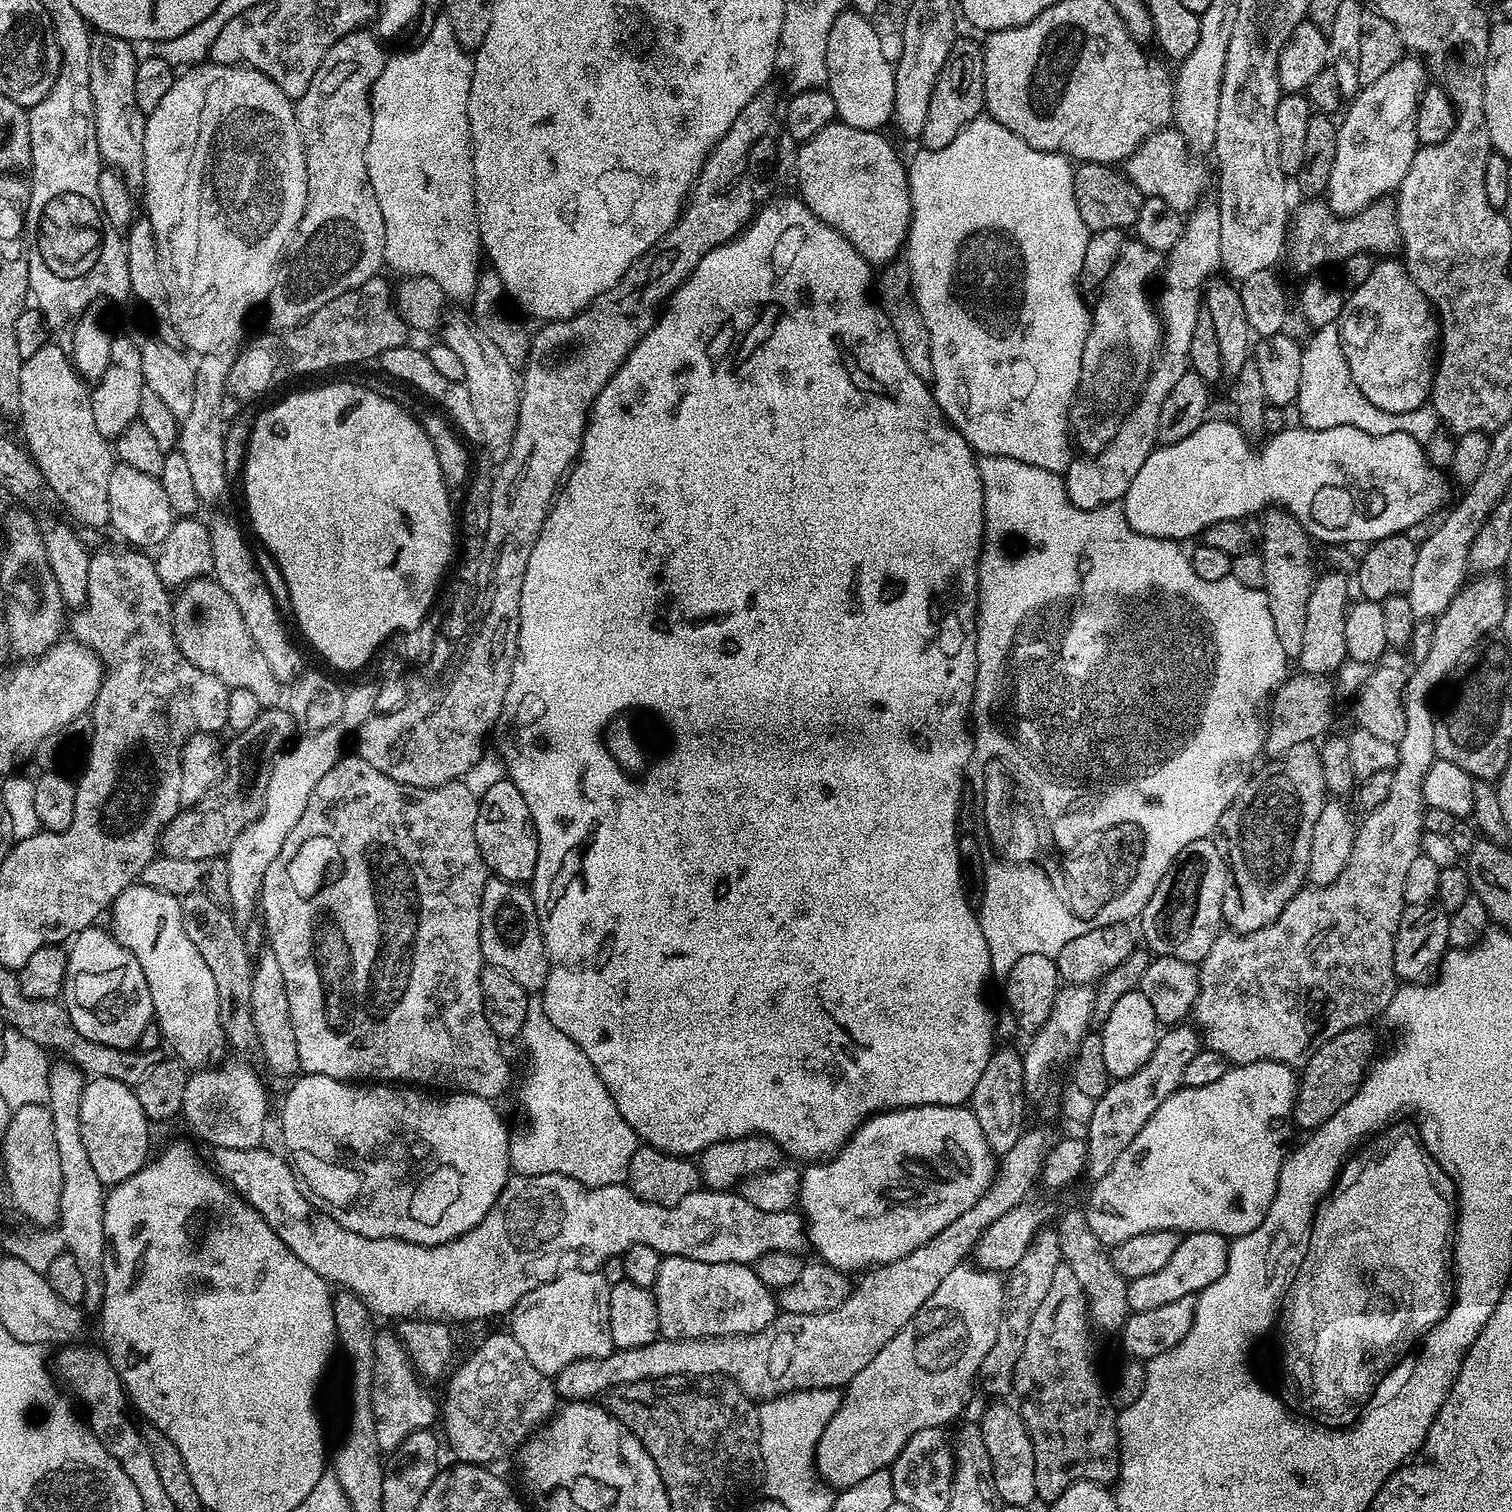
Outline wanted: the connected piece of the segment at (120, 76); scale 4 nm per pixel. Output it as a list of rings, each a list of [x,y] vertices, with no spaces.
[[[101,35],[92,45],[90,54],[90,94],[94,98],[94,122],[100,159],[109,169],[119,172],[121,178],[132,190],[143,189],[144,186],[144,121],[146,114],[138,110],[134,102],[134,70],[138,56],[132,53],[133,45],[117,36]]]

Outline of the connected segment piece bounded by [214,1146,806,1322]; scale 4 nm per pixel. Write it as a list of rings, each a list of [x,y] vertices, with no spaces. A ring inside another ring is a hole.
[[[268,1146],[247,1148],[246,1150],[222,1148],[215,1153],[216,1165],[214,1165],[214,1168],[227,1181],[237,1197],[243,1200],[244,1203],[251,1204],[252,1209],[270,1226],[270,1230],[274,1230],[274,1234],[278,1234],[278,1238],[282,1238],[282,1242],[286,1242],[286,1246],[295,1256],[302,1258],[302,1262],[306,1262],[306,1266],[310,1266],[310,1270],[314,1270],[323,1280],[328,1281],[329,1285],[339,1286],[341,1289],[353,1292],[355,1296],[360,1296],[369,1312],[375,1314],[377,1317],[396,1316],[395,1318],[412,1318],[417,1316],[430,1320],[453,1322],[452,1320],[484,1320],[487,1316],[500,1316],[503,1312],[505,1315],[511,1313],[513,1306],[526,1294],[530,1294],[530,1290],[534,1290],[538,1286],[550,1282],[559,1272],[570,1268],[580,1268],[583,1272],[594,1272],[603,1269],[606,1258],[623,1256],[626,1250],[630,1250],[630,1246],[638,1246],[639,1244],[654,1246],[654,1250],[658,1250],[661,1257],[681,1256],[682,1258],[694,1258],[698,1262],[710,1262],[711,1264],[714,1262],[726,1262],[727,1264],[746,1265],[751,1265],[758,1258],[762,1258],[762,1254],[773,1252],[774,1250],[800,1254],[803,1253],[803,1248],[806,1248],[806,1221],[799,1211],[767,1212],[766,1210],[758,1210],[758,1206],[750,1206],[750,1202],[746,1202],[746,1198],[742,1198],[732,1190],[727,1192],[697,1190],[686,1198],[682,1198],[682,1202],[678,1202],[678,1206],[667,1208],[666,1206],[654,1206],[650,1202],[642,1202],[624,1184],[611,1184],[610,1186],[602,1186],[601,1188],[587,1188],[585,1184],[578,1183],[574,1178],[566,1178],[562,1174],[538,1174],[537,1176],[513,1175],[506,1182],[502,1194],[498,1194],[498,1202],[494,1202],[490,1214],[486,1214],[486,1218],[482,1218],[482,1222],[478,1222],[478,1226],[474,1226],[474,1230],[462,1234],[457,1240],[451,1240],[448,1244],[422,1246],[421,1244],[411,1244],[405,1240],[366,1238],[365,1236],[346,1230],[341,1224],[325,1216],[319,1208],[312,1207],[312,1203],[304,1197],[304,1191],[300,1189],[300,1183],[296,1180],[295,1174],[292,1173],[292,1165],[288,1163],[287,1159],[279,1151],[277,1152],[271,1152]]]

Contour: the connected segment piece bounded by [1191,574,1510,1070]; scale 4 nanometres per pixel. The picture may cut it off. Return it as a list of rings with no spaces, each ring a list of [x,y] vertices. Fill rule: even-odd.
[[[1480,574],[1475,578],[1469,579],[1467,583],[1461,587],[1456,593],[1456,597],[1450,602],[1450,606],[1446,606],[1446,610],[1441,616],[1435,617],[1432,624],[1432,641],[1430,646],[1423,649],[1424,657],[1420,660],[1420,665],[1404,681],[1404,713],[1406,714],[1406,726],[1402,730],[1402,738],[1400,743],[1396,745],[1398,750],[1398,758],[1396,759],[1396,767],[1392,769],[1392,781],[1390,782],[1390,794],[1386,794],[1386,802],[1382,802],[1378,807],[1371,809],[1367,813],[1368,816],[1363,821],[1359,821],[1356,829],[1356,837],[1354,838],[1354,850],[1350,850],[1350,862],[1342,870],[1342,874],[1338,874],[1338,878],[1334,878],[1334,882],[1329,884],[1321,884],[1319,886],[1305,886],[1296,893],[1289,904],[1284,907],[1282,914],[1272,923],[1262,926],[1262,930],[1254,930],[1253,932],[1238,933],[1231,930],[1221,931],[1217,936],[1214,946],[1210,946],[1210,954],[1206,954],[1206,958],[1200,961],[1198,971],[1200,974],[1200,989],[1198,990],[1198,998],[1192,1007],[1191,1019],[1194,1021],[1195,1027],[1198,1029],[1203,1043],[1206,1045],[1207,1051],[1216,1052],[1219,1056],[1224,1057],[1229,1065],[1237,1064],[1253,1064],[1254,1062],[1262,1062],[1269,1060],[1270,1062],[1278,1062],[1282,1066],[1287,1066],[1293,1070],[1299,1069],[1301,1066],[1308,1063],[1308,1060],[1323,1044],[1327,1044],[1329,1040],[1333,1040],[1338,1034],[1342,1034],[1351,1028],[1359,1028],[1361,1026],[1371,1025],[1371,1020],[1375,1016],[1383,1017],[1388,1012],[1390,1002],[1398,994],[1398,977],[1394,970],[1394,938],[1398,930],[1398,922],[1402,918],[1404,909],[1404,887],[1406,886],[1406,873],[1410,871],[1410,865],[1414,863],[1414,858],[1421,855],[1422,852],[1422,837],[1426,831],[1424,825],[1424,812],[1426,813],[1426,805],[1424,803],[1424,795],[1422,794],[1422,782],[1426,780],[1426,770],[1430,770],[1430,766],[1438,759],[1434,750],[1434,722],[1436,721],[1436,712],[1432,708],[1432,695],[1436,692],[1436,687],[1451,674],[1456,668],[1456,663],[1487,634],[1491,628],[1499,629],[1504,622],[1504,611],[1506,610],[1506,598],[1510,595],[1509,589],[1504,589],[1504,584],[1499,580],[1499,575],[1496,574]]]

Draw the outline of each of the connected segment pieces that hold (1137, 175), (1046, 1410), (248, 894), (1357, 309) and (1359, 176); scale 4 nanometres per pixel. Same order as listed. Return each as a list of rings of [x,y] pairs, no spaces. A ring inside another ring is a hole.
[[[1165,130],[1155,132],[1150,138],[1143,140],[1140,149],[1123,161],[1122,171],[1143,196],[1162,198],[1162,202],[1174,206],[1174,210],[1187,214],[1201,203],[1200,195],[1208,184],[1207,170],[1195,159],[1199,160],[1190,154],[1190,149],[1179,132]]]
[[[1061,1263],[1054,1270],[1050,1290],[1042,1298],[1030,1331],[1026,1334],[1026,1346],[1018,1358],[1014,1374],[1014,1392],[1020,1395],[1018,1404],[1020,1417],[1028,1428],[1034,1446],[1034,1486],[1036,1495],[1044,1502],[1057,1500],[1074,1482],[1089,1480],[1095,1484],[1111,1485],[1120,1475],[1120,1434],[1118,1431],[1118,1412],[1114,1407],[1106,1384],[1096,1373],[1096,1356],[1092,1353],[1093,1329],[1088,1319],[1088,1303],[1078,1286],[1078,1278],[1070,1271],[1070,1266]]]
[[[333,726],[315,734],[301,735],[301,740],[289,752],[282,753],[273,762],[272,769],[268,772],[268,781],[264,784],[264,809],[262,807],[259,809],[253,823],[242,829],[228,847],[226,876],[228,872],[229,901],[227,900],[227,903],[237,925],[247,925],[253,919],[262,878],[270,862],[278,858],[278,850],[282,850],[282,842],[286,842],[286,834],[294,830],[298,818],[302,818],[302,810],[306,810],[306,802],[310,802],[310,794],[314,786],[318,786],[322,774],[326,774],[330,766],[340,761],[342,749],[340,749],[338,729],[340,728]]]
[[[1396,258],[1373,263],[1370,278],[1351,289],[1339,318],[1341,348],[1350,374],[1376,407],[1402,414],[1429,403],[1438,363],[1438,317],[1418,290],[1408,269]]]
[[[1402,58],[1382,78],[1365,84],[1351,97],[1344,121],[1336,129],[1338,150],[1334,154],[1334,170],[1326,203],[1337,216],[1356,216],[1364,208],[1383,200],[1399,189],[1418,147],[1416,108],[1426,87],[1426,64],[1420,58]]]

